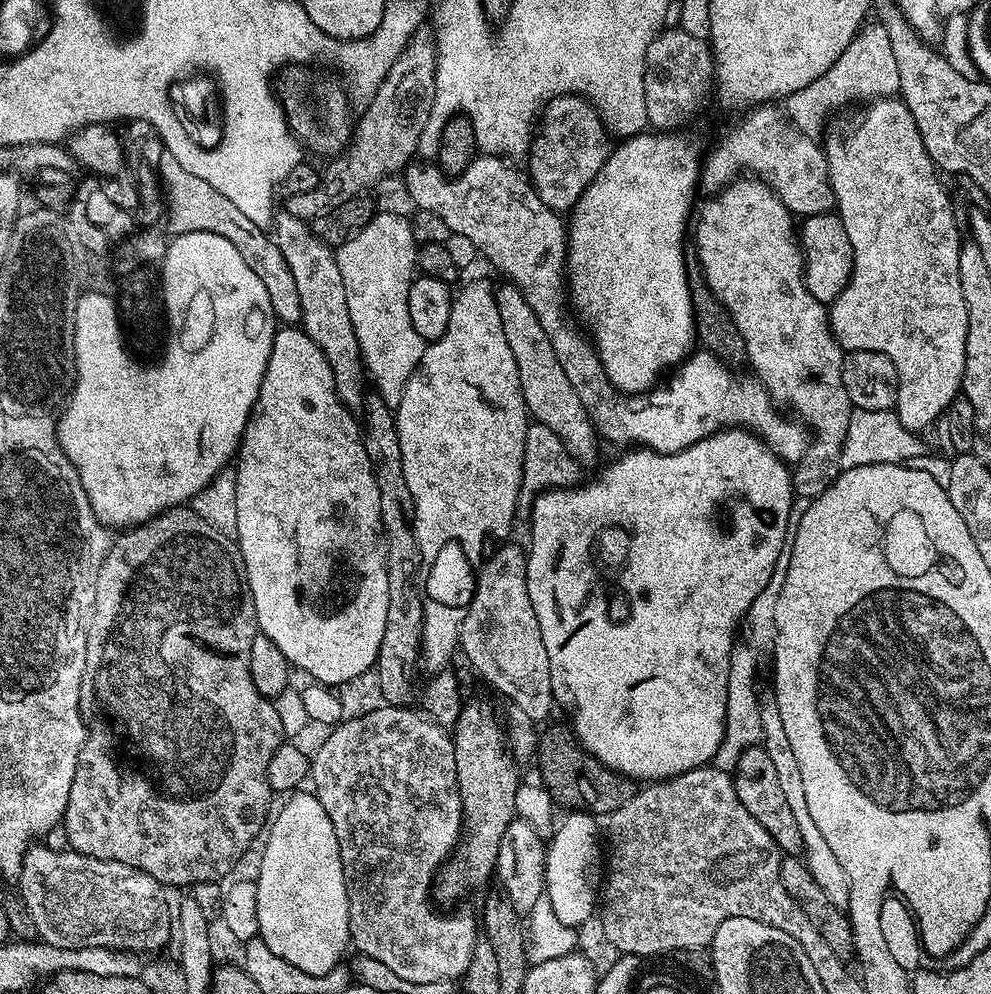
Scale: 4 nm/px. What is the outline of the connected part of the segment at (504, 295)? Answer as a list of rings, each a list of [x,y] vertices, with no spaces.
[[[504,282],[501,285],[496,288],[496,301],[498,315],[502,318],[502,334],[506,334],[506,346],[510,346],[514,353],[518,382],[522,386],[522,398],[528,407],[529,417],[535,423],[554,430],[577,464],[587,466],[594,463],[598,433],[586,414],[586,406],[582,406],[582,398],[578,398],[574,386],[570,386],[570,378],[566,378],[566,370],[562,370],[562,362],[558,362],[558,354],[554,354],[550,338],[546,338],[542,322],[538,322],[534,310],[530,310],[530,302],[526,302],[524,295],[512,284]]]

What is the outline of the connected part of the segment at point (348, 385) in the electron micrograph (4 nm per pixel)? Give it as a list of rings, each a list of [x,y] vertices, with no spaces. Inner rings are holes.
[[[287,210],[275,213],[274,239],[278,250],[282,252],[282,258],[286,258],[286,266],[290,268],[290,274],[294,274],[294,282],[298,286],[298,299],[302,302],[302,318],[300,319],[302,331],[322,350],[330,366],[330,374],[334,374],[334,386],[341,402],[350,410],[363,409],[366,395],[366,389],[364,389],[366,369],[358,346],[358,338],[354,334],[354,322],[350,322],[350,309],[346,307],[346,286],[342,286],[342,270],[338,270],[335,251],[321,242],[305,221],[291,216]]]

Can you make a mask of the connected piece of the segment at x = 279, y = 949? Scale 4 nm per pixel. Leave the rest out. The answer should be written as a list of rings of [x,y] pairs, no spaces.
[[[297,791],[285,799],[288,801],[284,809],[271,817],[263,837],[264,853],[260,856],[260,873],[254,876],[257,933],[259,940],[266,942],[266,946],[270,946],[271,952],[278,954],[282,962],[290,962],[290,966],[302,970],[302,974],[325,976],[330,974],[330,970],[341,967],[343,960],[340,959],[344,951],[350,948],[350,906],[334,822],[330,822],[316,795],[304,791]]]

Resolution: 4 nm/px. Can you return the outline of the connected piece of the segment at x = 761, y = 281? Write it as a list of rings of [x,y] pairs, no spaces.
[[[736,178],[731,184],[724,185],[719,192],[715,193],[704,204],[704,209],[700,212],[700,221],[695,221],[694,232],[696,228],[696,256],[704,281],[708,284],[708,289],[718,298],[718,302],[722,302],[722,306],[729,314],[732,315],[734,326],[738,326],[738,334],[742,334],[744,339],[744,350],[746,353],[747,363],[752,364],[751,371],[757,380],[764,385],[764,389],[768,391],[769,396],[777,405],[783,406],[789,413],[795,414],[811,432],[811,440],[804,456],[799,457],[795,461],[792,473],[792,491],[797,497],[808,496],[807,498],[815,498],[822,495],[829,486],[831,486],[836,477],[840,475],[842,469],[840,467],[840,454],[843,450],[843,440],[847,436],[847,426],[850,422],[851,414],[854,409],[847,397],[846,389],[842,382],[842,370],[845,349],[832,336],[832,328],[828,325],[829,309],[825,305],[818,302],[818,298],[814,298],[810,294],[810,290],[804,285],[804,254],[800,250],[800,241],[798,239],[798,228],[794,223],[792,211],[780,201],[778,194],[770,185],[765,184],[759,178]]]

